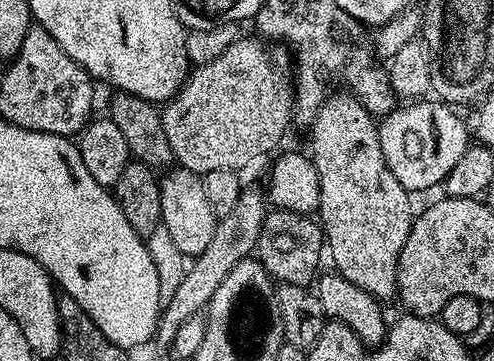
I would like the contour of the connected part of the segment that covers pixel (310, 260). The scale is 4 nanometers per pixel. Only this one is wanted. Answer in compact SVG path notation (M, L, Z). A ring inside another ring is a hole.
M277 208L266 214L257 246L257 260L279 285L310 286L320 272L322 257L324 260L325 238L323 228L314 216Z

